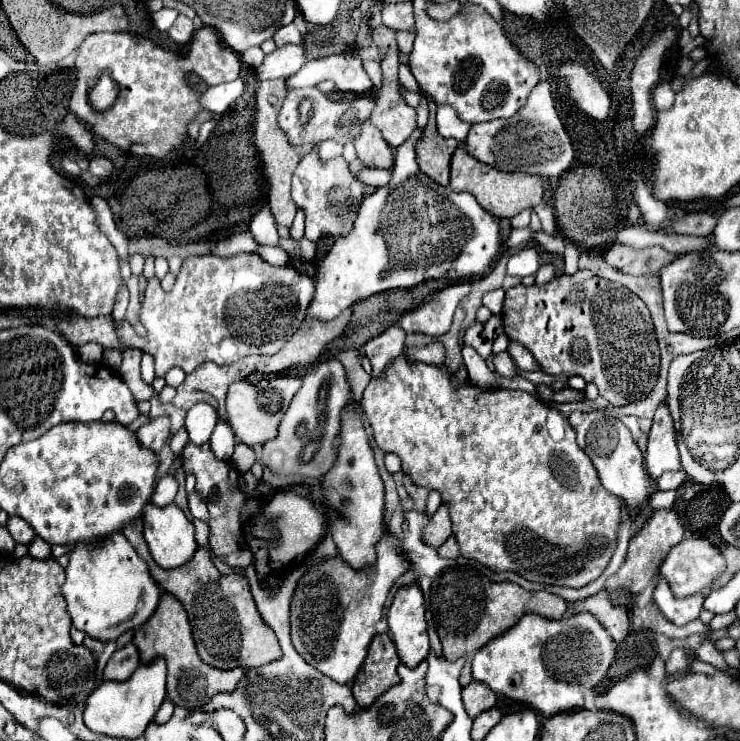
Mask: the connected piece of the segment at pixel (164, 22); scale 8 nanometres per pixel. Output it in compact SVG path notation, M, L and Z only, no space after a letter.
M163 7L161 11L157 11L157 13L153 13L151 17L153 17L153 25L155 27L171 27L173 25L173 21L177 19L177 11L175 9L167 9L167 7Z

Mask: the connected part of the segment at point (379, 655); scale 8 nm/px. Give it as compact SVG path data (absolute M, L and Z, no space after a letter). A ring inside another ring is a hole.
M375 635L369 645L369 653L351 685L353 697L359 707L369 707L379 695L399 683L397 665L399 655L387 635Z

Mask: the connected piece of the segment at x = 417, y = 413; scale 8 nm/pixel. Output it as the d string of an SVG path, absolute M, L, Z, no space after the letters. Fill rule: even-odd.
M401 353L393 363L385 369L383 377L371 379L369 385L363 391L363 409L367 413L367 421L373 427L373 437L377 445L387 451L401 457L401 469L413 477L417 485L425 485L431 489L441 491L443 501L449 505L451 521L453 521L453 533L457 537L457 543L461 547L461 555L467 559L475 559L483 563L485 567L493 571L515 571L523 575L527 581L535 581L541 585L563 585L563 587L585 587L591 581L595 581L605 567L609 565L613 551L617 547L617 533L621 527L621 505L623 501L611 493L607 493L597 477L597 471L591 463L591 459L579 449L575 443L575 431L567 423L567 417L561 415L557 409L551 409L543 403L539 403L535 397L523 391L509 391L509 389L497 389L497 391L483 391L479 387L473 387L465 383L463 387L455 389L449 381L451 373L447 367L433 367L421 361L407 361L407 355ZM553 549L569 549L577 555L581 565L553 565Z

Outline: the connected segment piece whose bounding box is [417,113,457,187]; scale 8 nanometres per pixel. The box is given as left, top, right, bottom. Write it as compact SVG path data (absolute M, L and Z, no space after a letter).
M429 113L429 123L423 131L423 139L417 143L419 169L439 185L449 185L449 159L457 149L455 139L443 139L435 129L435 113Z

